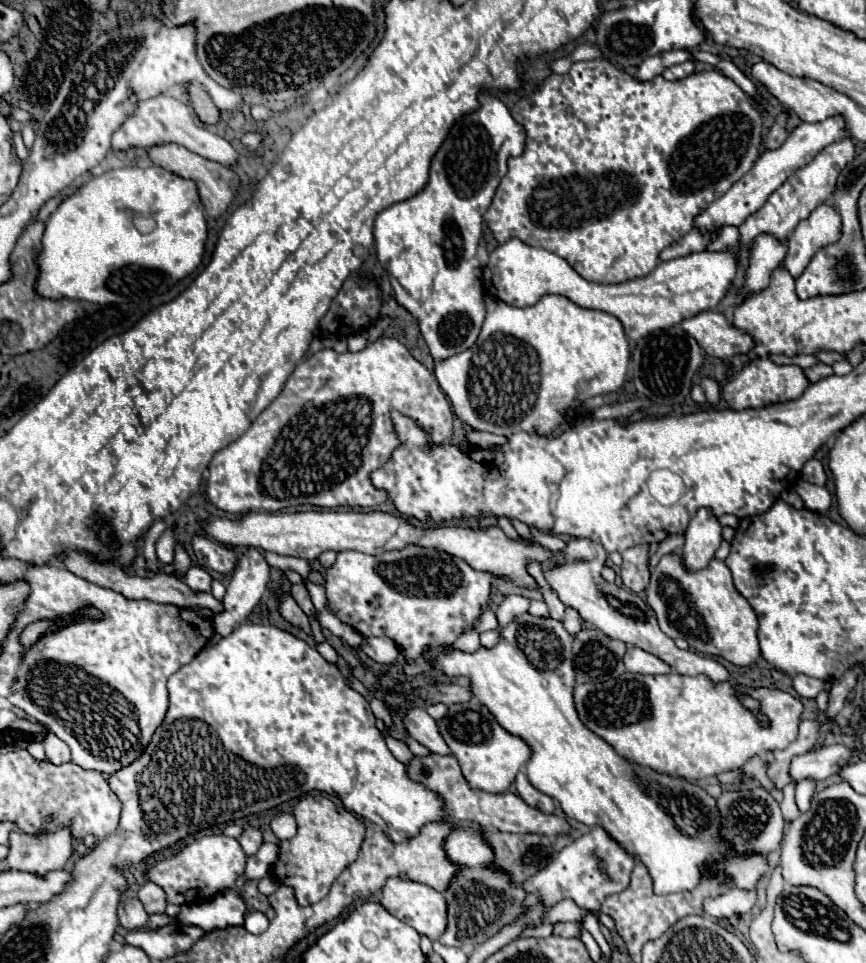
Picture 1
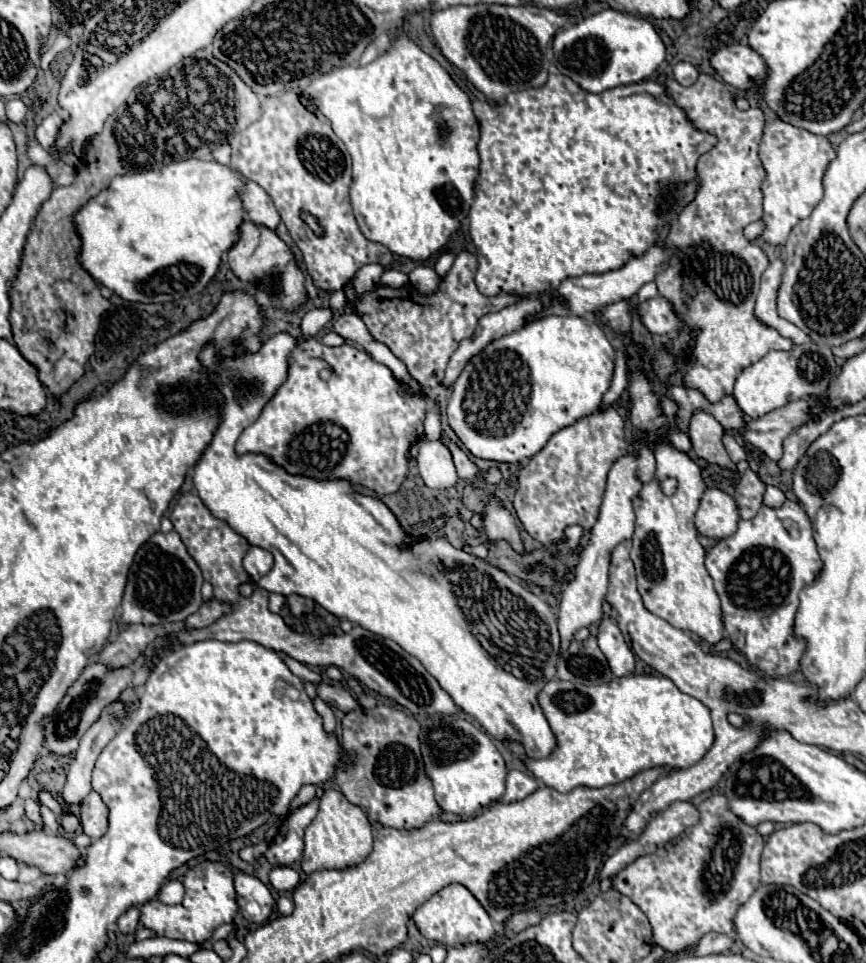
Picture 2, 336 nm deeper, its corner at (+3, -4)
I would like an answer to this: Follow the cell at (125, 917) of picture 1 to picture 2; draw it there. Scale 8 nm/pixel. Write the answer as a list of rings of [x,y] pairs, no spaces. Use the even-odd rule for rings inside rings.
[[[130,908],[130,910],[126,910],[126,912],[118,918],[118,928],[120,928],[120,932],[124,932],[124,934],[132,934],[132,932],[136,930],[138,916],[140,916],[138,908]]]

